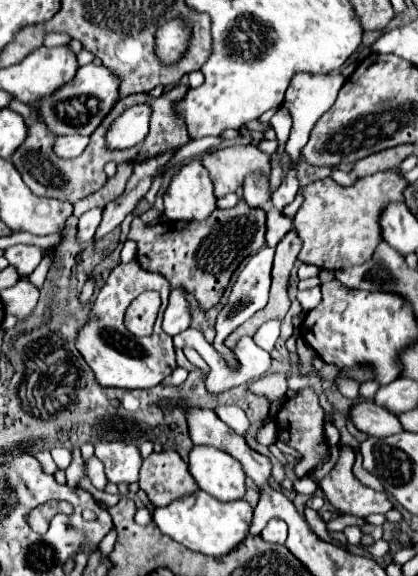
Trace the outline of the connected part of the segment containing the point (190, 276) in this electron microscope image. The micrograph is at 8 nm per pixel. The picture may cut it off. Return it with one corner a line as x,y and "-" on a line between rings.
240,200
238,206
234,206
234,208
214,210
212,216
208,220
202,220
202,222
170,222
170,220
164,220
158,226
148,228
136,216
132,220
132,228
130,228
128,238
136,240
136,244
138,244
136,260
140,260
140,266
144,270
162,274
172,284
172,288
186,290
188,294
192,294
198,300
198,306
202,308
202,312
208,312
210,308
214,308
222,300
222,294
228,288
230,278
232,278
234,270
240,266
240,262
266,244
264,234
266,234
266,212
262,208
248,208
248,204
244,200

